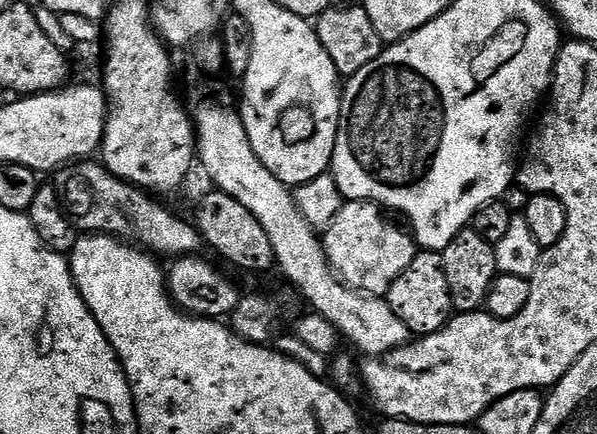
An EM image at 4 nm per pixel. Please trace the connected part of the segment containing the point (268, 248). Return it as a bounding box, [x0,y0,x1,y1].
[196,189,275,271]

